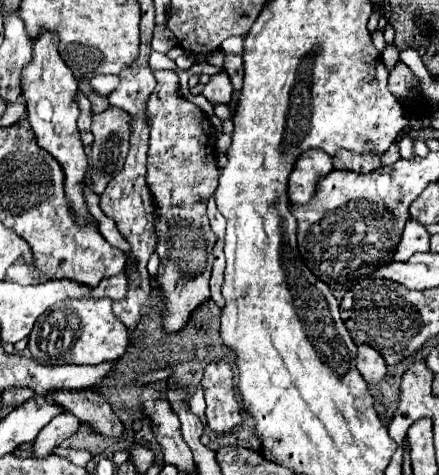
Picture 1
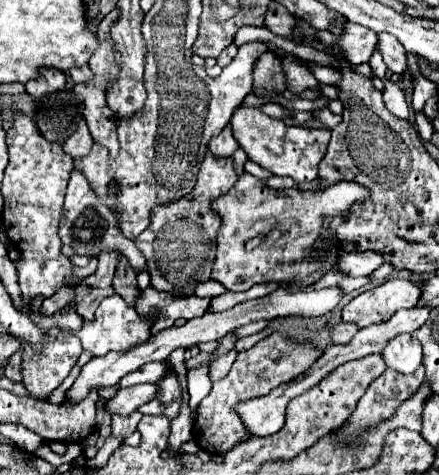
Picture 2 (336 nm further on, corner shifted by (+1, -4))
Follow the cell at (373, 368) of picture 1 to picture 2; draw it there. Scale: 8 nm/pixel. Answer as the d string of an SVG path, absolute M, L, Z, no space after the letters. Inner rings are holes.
M339 322L335 328L333 328L333 334L331 334L331 342L333 344L347 344L347 340L351 340L351 336L355 336L355 332L359 330L357 324L349 324L349 322Z

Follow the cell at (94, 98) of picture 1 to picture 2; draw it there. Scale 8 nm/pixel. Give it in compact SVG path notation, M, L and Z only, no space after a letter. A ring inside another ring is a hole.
M81 120L75 134L71 134L67 138L67 142L63 144L63 152L77 160L77 158L85 158L91 152L91 146L93 146L93 138L89 134L89 128L87 128L85 120Z

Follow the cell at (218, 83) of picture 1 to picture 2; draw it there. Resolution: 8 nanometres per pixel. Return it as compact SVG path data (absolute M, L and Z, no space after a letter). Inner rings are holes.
M227 126L215 140L211 140L209 144L209 152L215 156L215 158L231 158L233 152L239 148L237 140L231 136L231 128Z

